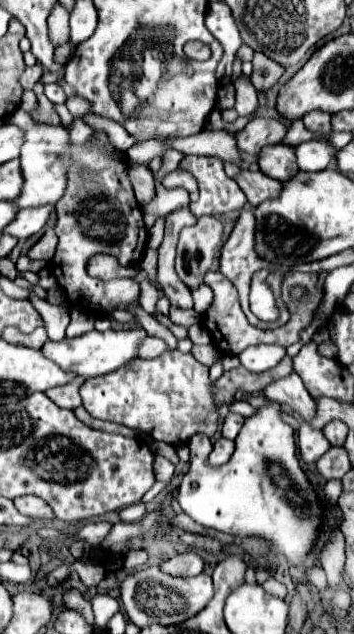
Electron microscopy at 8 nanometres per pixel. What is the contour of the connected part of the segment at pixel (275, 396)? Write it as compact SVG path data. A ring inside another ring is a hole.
M295 371L289 373L287 377L269 383L263 389L263 395L269 401L291 405L305 421L309 421L309 417L313 417L315 413L315 399L309 395L309 391L303 385L303 379Z

